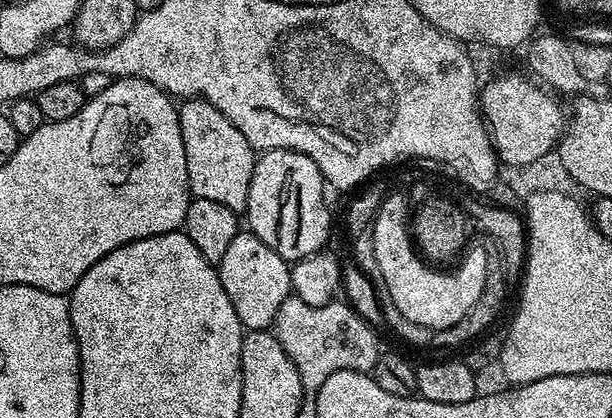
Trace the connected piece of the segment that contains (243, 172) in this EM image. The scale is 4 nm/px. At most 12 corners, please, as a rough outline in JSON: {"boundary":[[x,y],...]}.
{"boundary":[[202,98],[182,101],[189,192],[244,211],[258,155]]}

